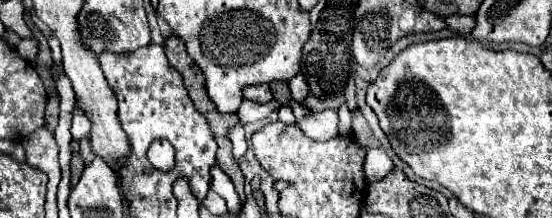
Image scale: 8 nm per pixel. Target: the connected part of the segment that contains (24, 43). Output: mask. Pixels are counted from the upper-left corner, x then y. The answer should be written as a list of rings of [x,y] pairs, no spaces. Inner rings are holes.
[[[22,39],[20,45],[18,45],[18,53],[20,53],[22,59],[32,61],[32,59],[36,57],[36,53],[38,53],[38,45],[36,45],[36,41],[32,43],[32,41],[28,41],[28,39]]]

